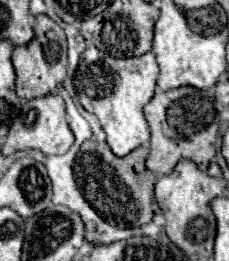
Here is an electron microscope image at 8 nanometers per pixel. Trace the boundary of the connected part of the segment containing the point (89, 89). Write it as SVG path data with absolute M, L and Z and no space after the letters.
M89 46L81 54L77 72L73 76L77 98L87 112L99 118L113 154L127 156L131 150L149 140L149 126L143 116L143 106L155 94L157 74L159 66L153 52L133 58L113 58L105 52L99 52L95 46Z

